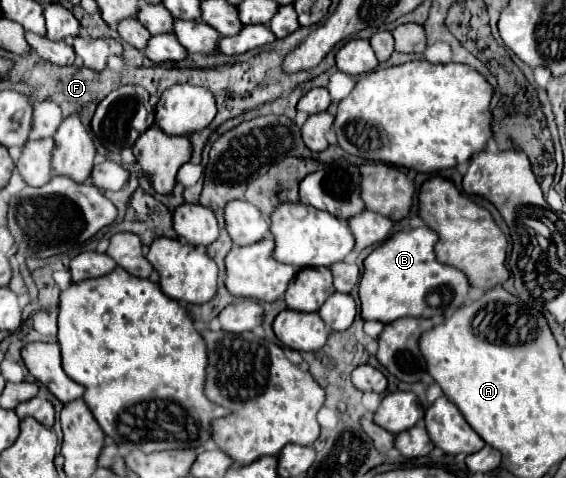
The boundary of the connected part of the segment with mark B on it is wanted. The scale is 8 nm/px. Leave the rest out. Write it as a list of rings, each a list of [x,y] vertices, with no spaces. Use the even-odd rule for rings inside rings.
[[[428,226],[396,232],[364,260],[364,274],[358,284],[362,302],[360,316],[364,320],[388,324],[404,316],[452,316],[456,308],[460,308],[460,302],[466,298],[470,286],[460,270],[436,262],[436,240],[436,232],[432,232]]]

